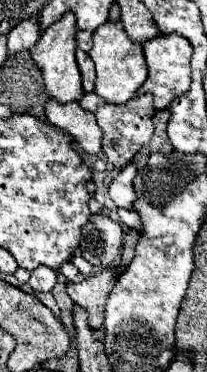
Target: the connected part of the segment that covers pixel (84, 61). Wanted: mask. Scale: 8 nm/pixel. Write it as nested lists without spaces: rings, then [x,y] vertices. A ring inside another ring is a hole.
[[[77,49],[77,63],[79,63],[79,71],[81,71],[81,77],[83,77],[83,89],[89,93],[93,91],[93,81],[95,81],[95,67],[93,67],[93,61],[91,57]]]

